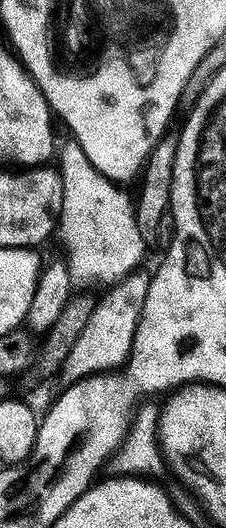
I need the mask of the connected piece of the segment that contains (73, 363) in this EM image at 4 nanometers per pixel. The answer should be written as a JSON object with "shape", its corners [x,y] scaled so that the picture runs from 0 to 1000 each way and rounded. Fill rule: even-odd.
{"shape":[[[606,513],[500,542],[456,568],[420,580],[407,604],[372,631],[323,655],[301,684],[274,695],[265,710],[288,727],[314,729],[412,710],[535,701],[593,663],[597,634],[611,629],[619,600],[633,597],[637,572],[655,563],[668,527]]]}

